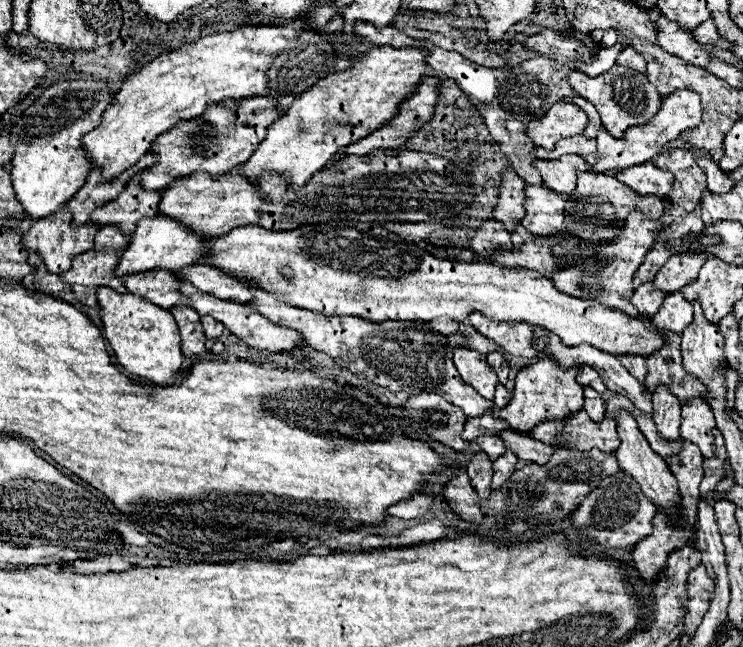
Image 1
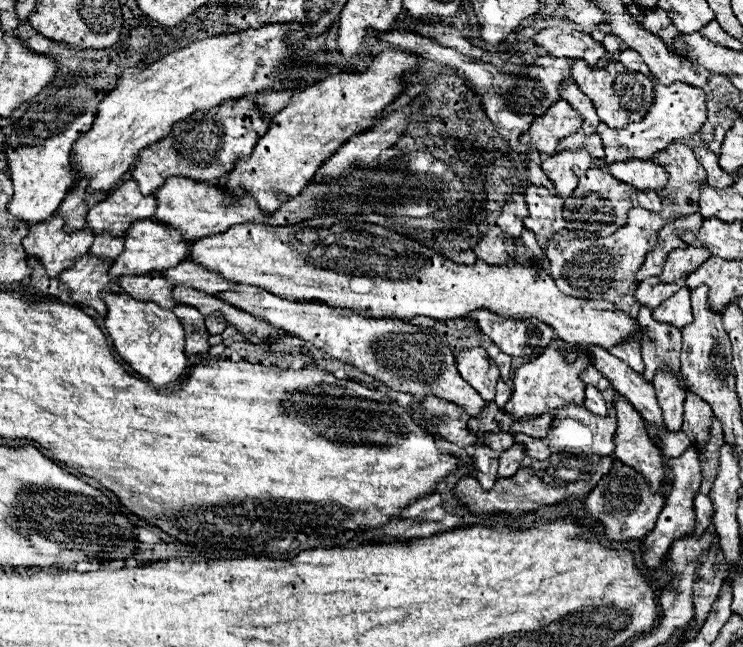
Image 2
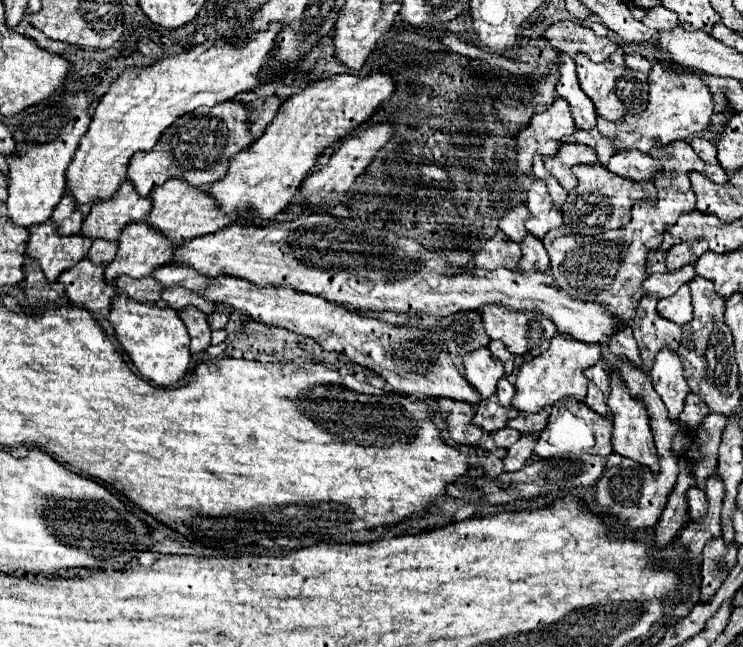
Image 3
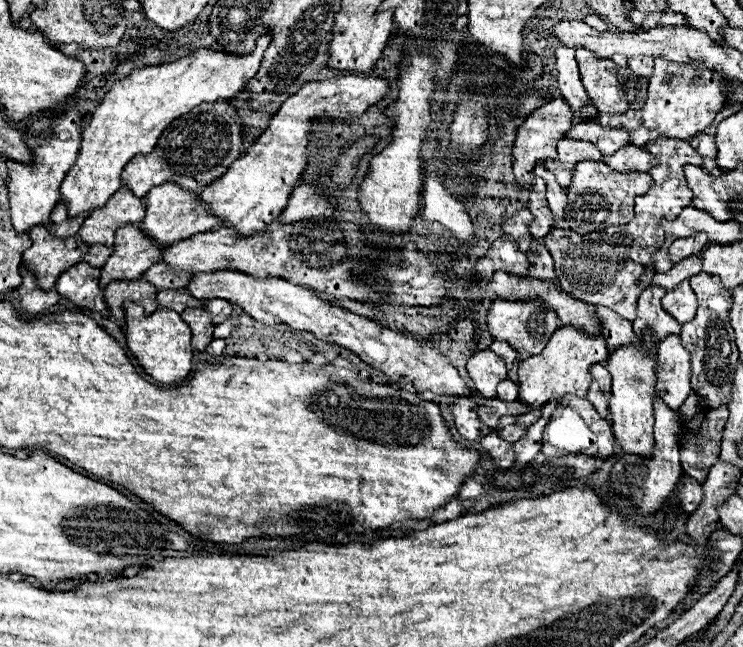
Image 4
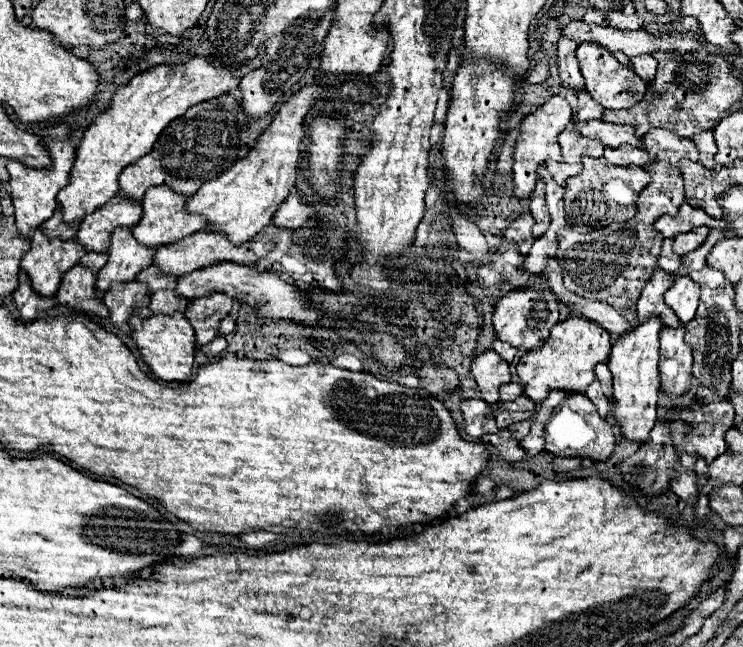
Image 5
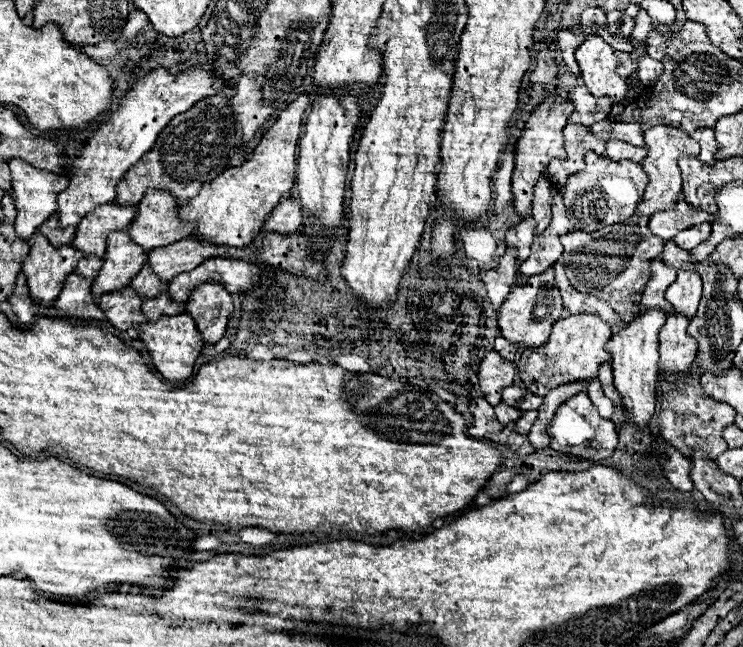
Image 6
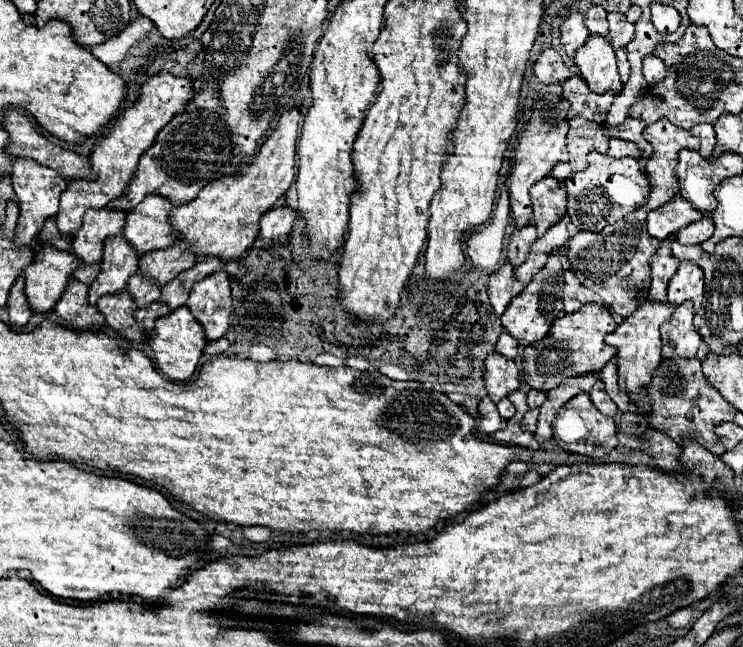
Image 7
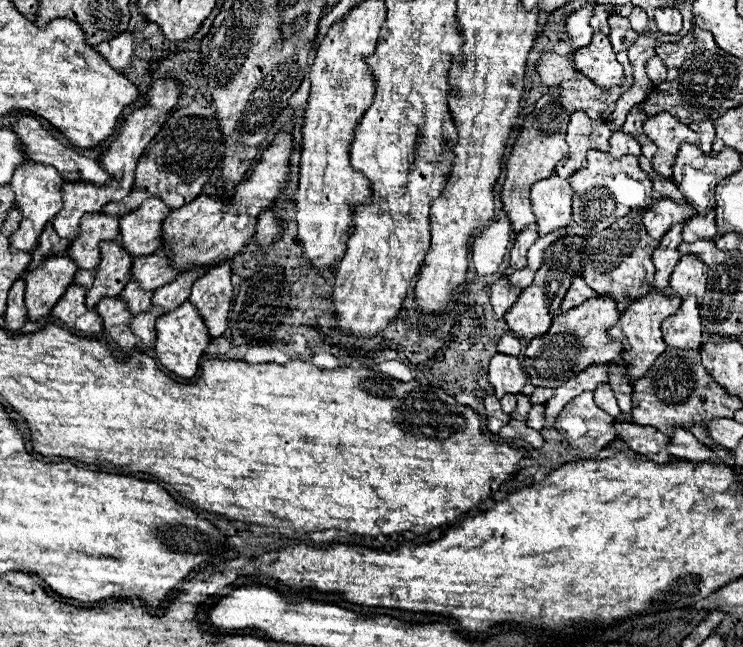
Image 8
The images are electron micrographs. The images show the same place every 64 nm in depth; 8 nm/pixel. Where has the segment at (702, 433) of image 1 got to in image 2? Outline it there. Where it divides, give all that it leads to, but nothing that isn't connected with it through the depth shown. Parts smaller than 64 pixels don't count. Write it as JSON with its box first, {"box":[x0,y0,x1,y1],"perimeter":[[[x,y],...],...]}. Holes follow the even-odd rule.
{"box":[682,392,714,444],"perimeter":[[[688,392],[686,402],[684,402],[684,422],[682,430],[688,432],[688,438],[694,444],[704,444],[708,442],[710,426],[714,413],[710,405],[696,394]]]}

